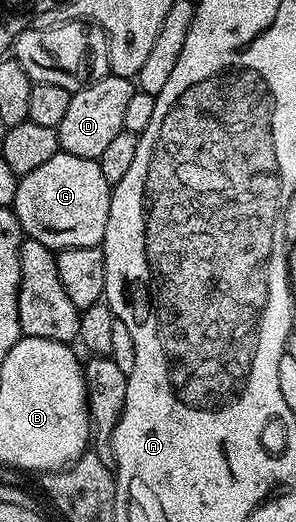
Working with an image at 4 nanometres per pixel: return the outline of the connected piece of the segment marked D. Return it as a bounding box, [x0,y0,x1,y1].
[58,73,133,160]

